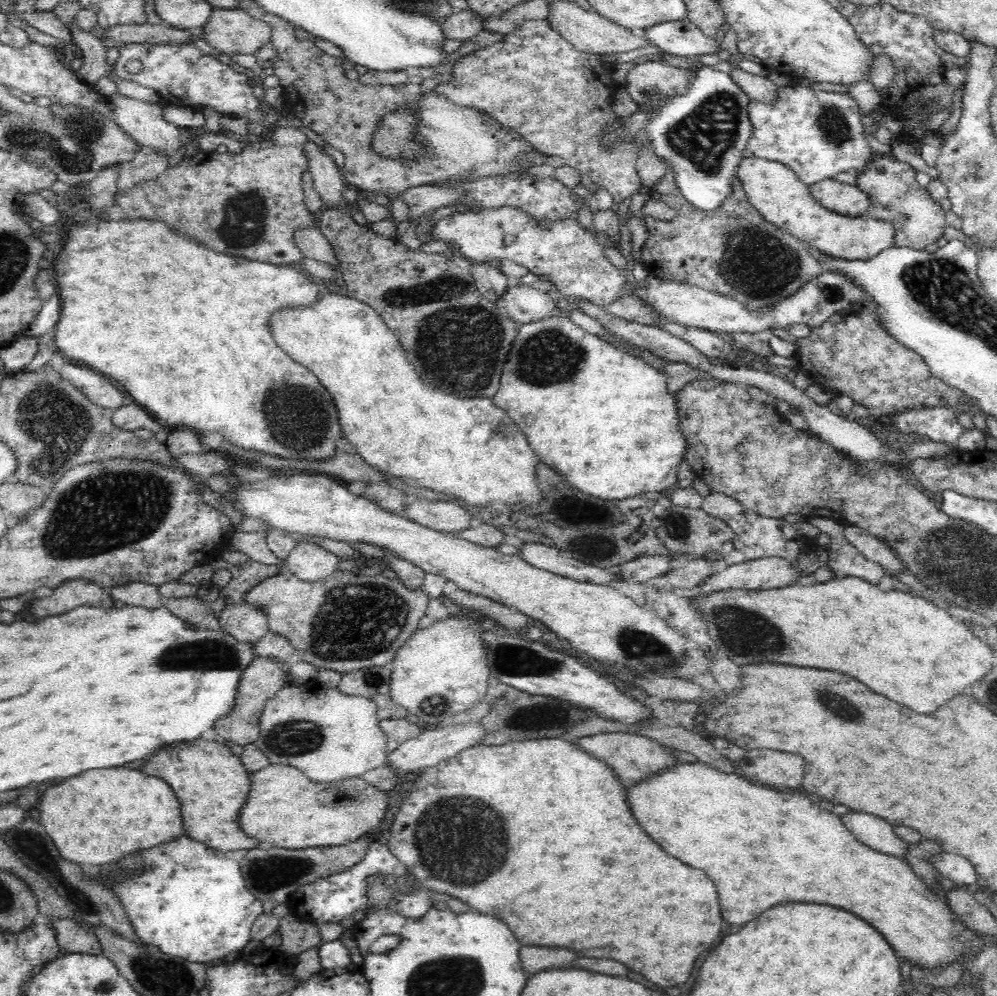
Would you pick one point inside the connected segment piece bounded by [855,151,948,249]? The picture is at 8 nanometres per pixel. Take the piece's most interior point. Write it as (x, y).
(896, 197)

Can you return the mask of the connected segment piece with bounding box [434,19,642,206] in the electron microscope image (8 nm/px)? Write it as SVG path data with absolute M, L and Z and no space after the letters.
M545 19L525 20L519 27L508 33L503 40L484 47L469 55L459 56L454 62L450 82L438 83L434 89L444 93L448 99L485 111L500 121L501 125L529 140L539 152L546 156L560 156L583 177L606 189L616 205L638 192L642 177L636 162L641 153L640 139L630 133L619 133L617 140L606 143L604 136L610 127L620 129L623 124L613 112L614 91L620 86L614 80L615 65L604 56L582 52L572 43L554 32Z

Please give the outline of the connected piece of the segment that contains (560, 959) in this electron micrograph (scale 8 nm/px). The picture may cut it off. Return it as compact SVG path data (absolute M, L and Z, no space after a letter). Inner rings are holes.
M522 946L520 948L520 964L526 974L538 974L552 968L566 968L576 956L566 950L548 950L548 948L532 948Z

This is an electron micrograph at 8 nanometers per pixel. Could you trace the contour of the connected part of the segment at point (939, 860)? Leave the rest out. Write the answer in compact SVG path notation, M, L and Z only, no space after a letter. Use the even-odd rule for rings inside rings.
M938 854L932 858L935 868L941 876L950 878L957 886L965 888L975 888L976 872L974 866L962 858L962 856L954 856L954 854Z

